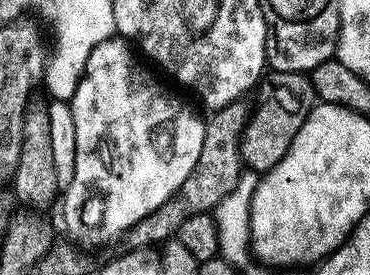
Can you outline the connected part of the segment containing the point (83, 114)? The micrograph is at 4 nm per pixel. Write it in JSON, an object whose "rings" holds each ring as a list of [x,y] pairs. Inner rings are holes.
{"rings":[[[122,39],[102,42],[89,54],[83,76],[69,101],[73,126],[77,126],[77,158],[73,178],[62,193],[61,204],[63,200],[63,228],[76,240],[76,245],[99,248],[113,243],[118,236],[120,239],[134,224],[141,222],[141,218],[174,196],[181,182],[191,176],[197,158],[201,158],[201,142],[205,142],[207,129],[204,117],[194,116],[177,97],[170,96],[135,61],[134,55],[136,53]]]}

